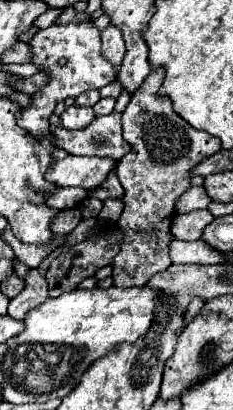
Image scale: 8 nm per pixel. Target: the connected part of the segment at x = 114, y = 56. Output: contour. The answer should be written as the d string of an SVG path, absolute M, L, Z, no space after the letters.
M110 23L104 31L102 31L102 55L116 67L120 69L122 57L124 57L126 49L124 49L124 39L122 39L122 31Z

